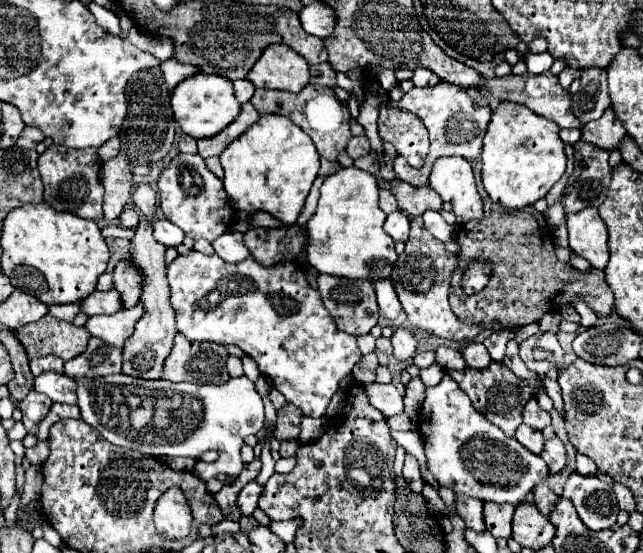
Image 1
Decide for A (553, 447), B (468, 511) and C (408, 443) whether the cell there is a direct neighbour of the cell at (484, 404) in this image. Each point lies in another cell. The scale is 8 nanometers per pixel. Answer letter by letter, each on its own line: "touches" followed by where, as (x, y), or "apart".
A: apart
B: apart
C: apart

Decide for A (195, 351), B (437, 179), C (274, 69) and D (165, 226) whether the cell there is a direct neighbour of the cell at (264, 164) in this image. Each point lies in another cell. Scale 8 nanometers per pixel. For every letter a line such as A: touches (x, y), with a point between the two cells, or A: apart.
A: apart
B: apart
C: apart
D: apart

